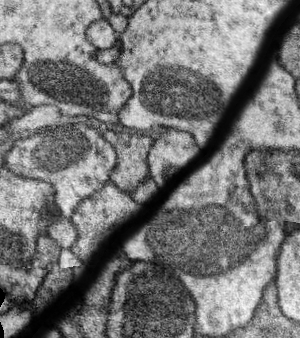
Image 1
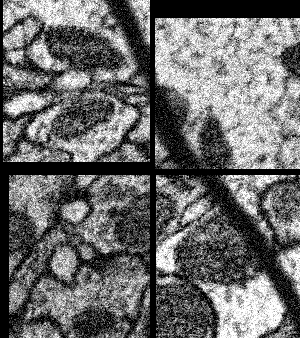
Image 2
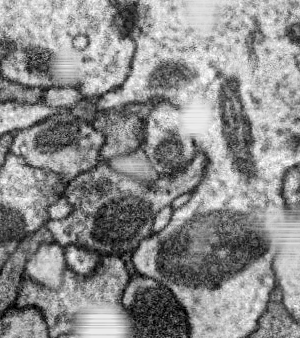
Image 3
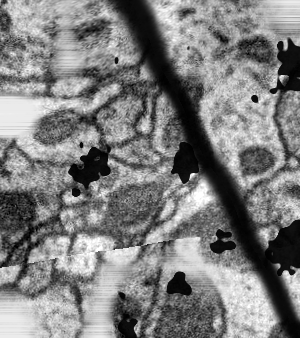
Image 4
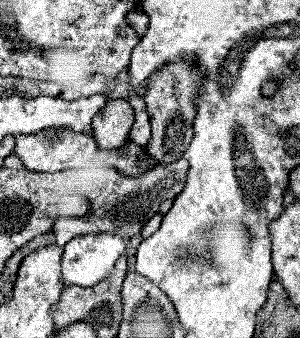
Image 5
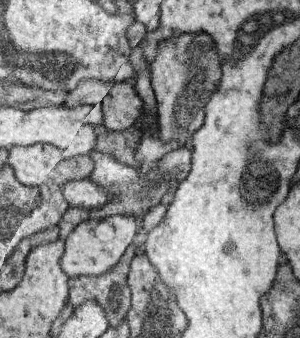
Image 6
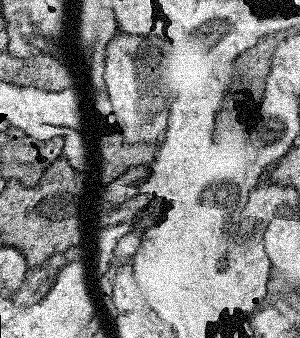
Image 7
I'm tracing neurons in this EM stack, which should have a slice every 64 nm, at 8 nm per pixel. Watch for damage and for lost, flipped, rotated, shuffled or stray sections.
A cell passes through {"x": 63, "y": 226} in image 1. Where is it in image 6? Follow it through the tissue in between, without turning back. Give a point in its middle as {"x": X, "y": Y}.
{"x": 78, "y": 193}

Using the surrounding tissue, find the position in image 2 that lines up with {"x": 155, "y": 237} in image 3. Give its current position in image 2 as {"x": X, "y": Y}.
{"x": 178, "y": 233}

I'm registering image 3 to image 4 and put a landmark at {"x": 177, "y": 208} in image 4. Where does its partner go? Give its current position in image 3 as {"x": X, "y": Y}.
{"x": 167, "y": 221}

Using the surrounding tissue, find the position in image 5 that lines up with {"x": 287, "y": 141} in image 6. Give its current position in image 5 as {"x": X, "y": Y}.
{"x": 280, "y": 153}

